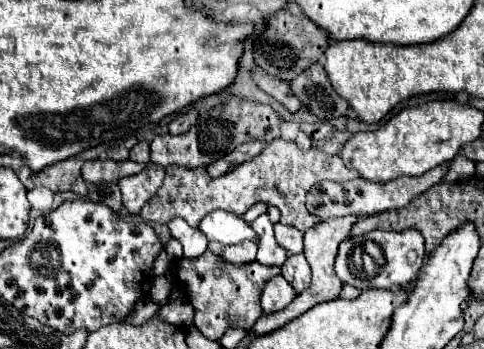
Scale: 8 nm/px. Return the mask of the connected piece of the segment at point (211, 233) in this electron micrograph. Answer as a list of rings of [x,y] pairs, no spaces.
[[[224,210],[210,212],[198,226],[208,240],[216,240],[220,244],[238,244],[244,240],[256,240],[254,230],[240,218]]]

